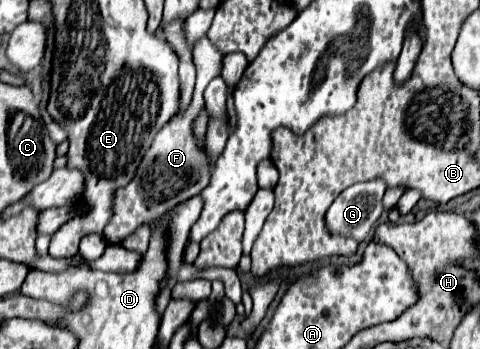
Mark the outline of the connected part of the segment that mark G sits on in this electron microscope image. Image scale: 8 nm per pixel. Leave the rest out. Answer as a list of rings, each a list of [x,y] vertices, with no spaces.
[[[382,180],[352,184],[328,208],[324,218],[326,228],[332,234],[350,236],[362,242],[382,214],[384,192],[386,184]]]

